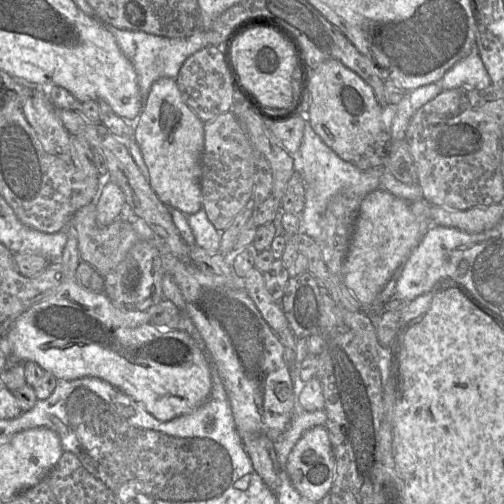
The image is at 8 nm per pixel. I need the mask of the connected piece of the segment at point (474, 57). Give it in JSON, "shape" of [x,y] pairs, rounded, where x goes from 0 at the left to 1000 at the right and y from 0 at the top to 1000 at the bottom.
{"shape":[[[948,95],[927,113],[899,129],[875,157],[877,179],[895,179],[915,171],[962,177],[974,169],[974,157],[956,123]]]}

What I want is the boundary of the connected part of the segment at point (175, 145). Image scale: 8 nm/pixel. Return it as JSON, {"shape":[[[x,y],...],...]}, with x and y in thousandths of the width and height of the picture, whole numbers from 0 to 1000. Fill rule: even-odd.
{"shape":[[[321,153],[308,161],[266,244],[266,276],[280,296],[296,343],[296,361],[315,395],[335,413],[379,427],[401,411],[399,310],[405,294],[405,242],[363,200],[349,159]]]}

